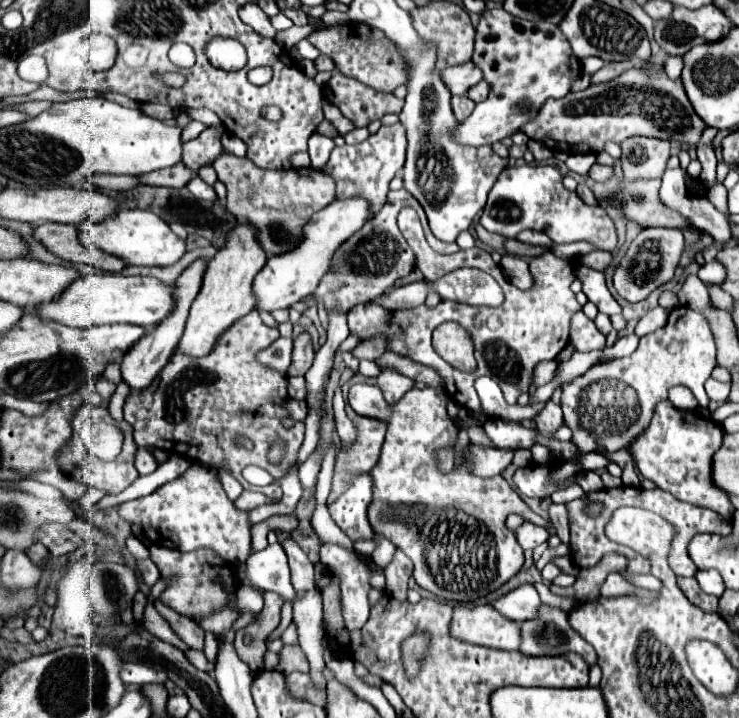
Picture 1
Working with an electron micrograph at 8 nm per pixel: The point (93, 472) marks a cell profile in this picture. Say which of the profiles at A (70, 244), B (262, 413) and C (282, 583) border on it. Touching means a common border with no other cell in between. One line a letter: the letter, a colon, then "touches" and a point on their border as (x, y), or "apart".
A: apart
B: touches (133, 432)
C: apart

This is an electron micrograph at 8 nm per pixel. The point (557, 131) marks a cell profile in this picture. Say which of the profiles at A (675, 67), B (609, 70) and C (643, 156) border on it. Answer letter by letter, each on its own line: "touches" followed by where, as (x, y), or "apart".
A: touches (669, 77)
B: touches (614, 78)
C: touches (648, 137)

